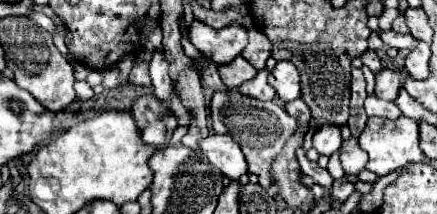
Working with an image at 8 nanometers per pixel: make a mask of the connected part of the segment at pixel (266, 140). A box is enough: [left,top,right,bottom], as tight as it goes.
[210,89,298,189]

